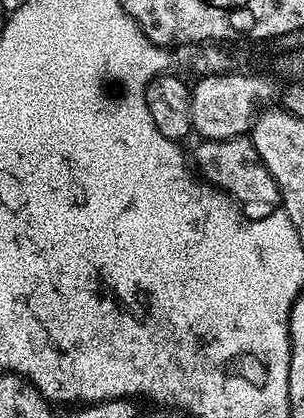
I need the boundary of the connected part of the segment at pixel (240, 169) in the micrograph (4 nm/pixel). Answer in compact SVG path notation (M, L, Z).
M249 137L202 140L197 144L199 146L195 148L194 154L192 150L192 162L196 170L198 165L197 173L211 186L218 187L235 200L241 200L240 209L247 218L272 216L279 210L282 205L282 193L278 190L272 172L268 172L268 168L260 160Z

